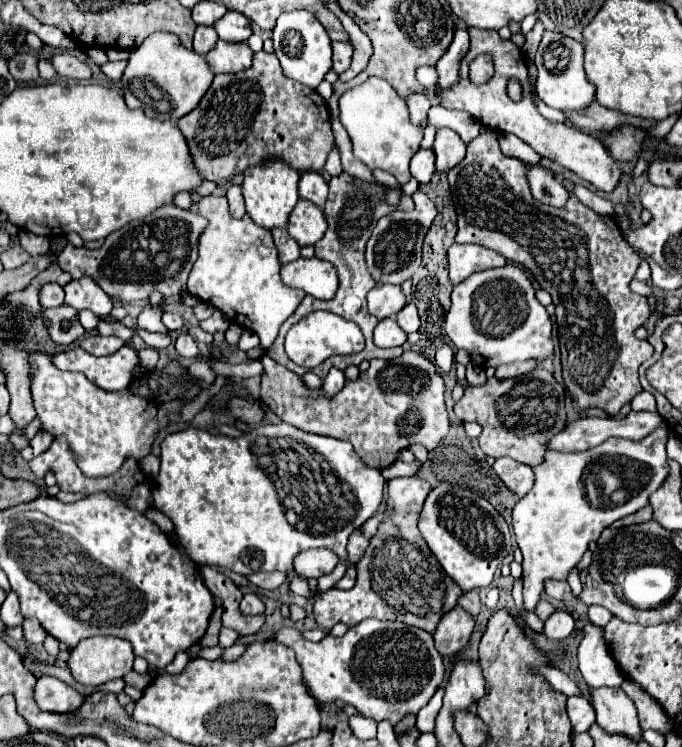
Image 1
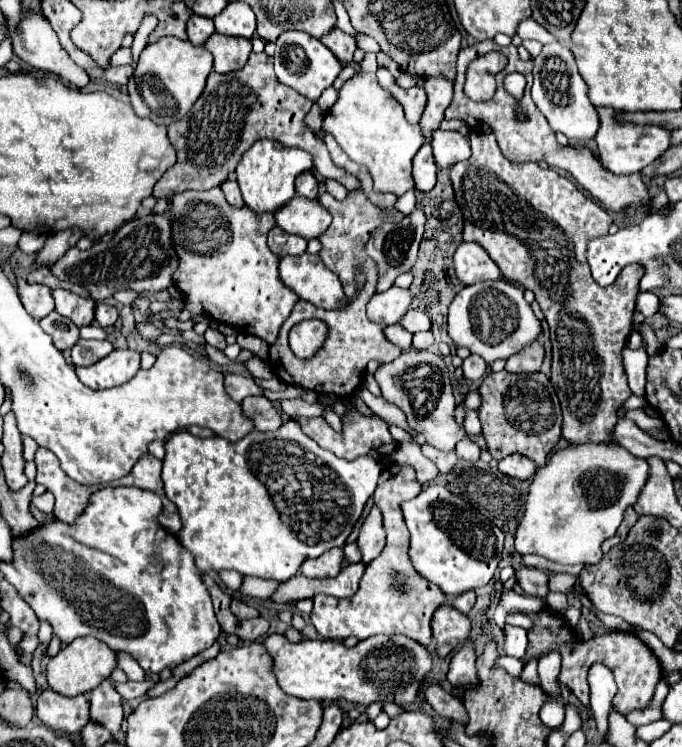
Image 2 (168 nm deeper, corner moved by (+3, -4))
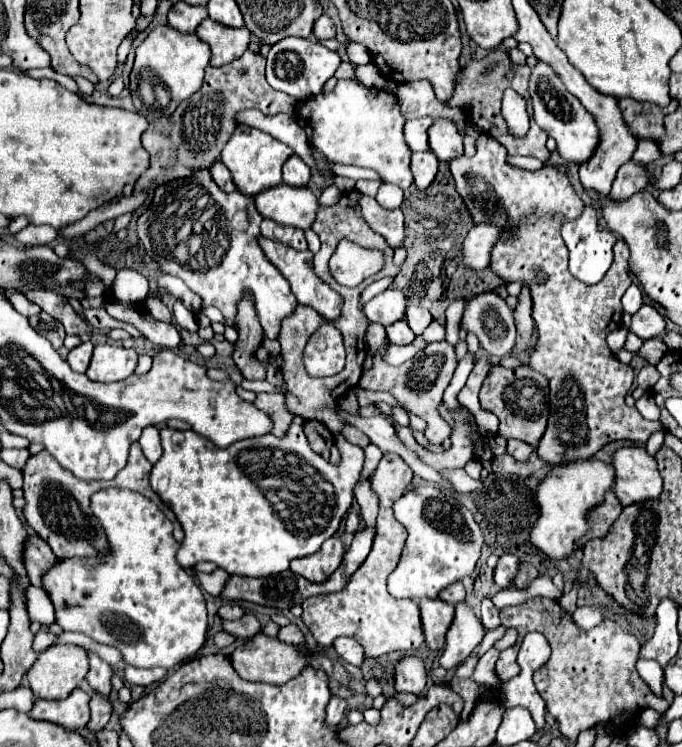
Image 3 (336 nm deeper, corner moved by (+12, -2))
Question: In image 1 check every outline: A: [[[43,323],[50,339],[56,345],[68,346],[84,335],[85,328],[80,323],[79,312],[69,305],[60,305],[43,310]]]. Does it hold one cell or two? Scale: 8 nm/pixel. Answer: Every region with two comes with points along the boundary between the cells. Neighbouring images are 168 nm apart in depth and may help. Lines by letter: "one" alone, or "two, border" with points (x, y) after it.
A: one

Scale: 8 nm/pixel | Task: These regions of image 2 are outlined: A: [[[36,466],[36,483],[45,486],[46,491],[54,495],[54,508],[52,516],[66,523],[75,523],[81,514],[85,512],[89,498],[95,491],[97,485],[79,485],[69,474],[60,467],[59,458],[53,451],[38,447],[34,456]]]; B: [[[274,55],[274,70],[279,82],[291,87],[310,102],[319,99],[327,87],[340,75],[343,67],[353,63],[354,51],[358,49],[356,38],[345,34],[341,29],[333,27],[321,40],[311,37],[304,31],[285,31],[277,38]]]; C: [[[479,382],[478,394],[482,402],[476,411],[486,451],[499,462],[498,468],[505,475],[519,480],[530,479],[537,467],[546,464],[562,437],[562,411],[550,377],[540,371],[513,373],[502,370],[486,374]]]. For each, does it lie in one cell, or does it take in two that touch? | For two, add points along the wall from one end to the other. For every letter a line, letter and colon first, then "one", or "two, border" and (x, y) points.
A: one
B: two, border (319, 40), (332, 52), (344, 65)
C: two, border (498, 461), (511, 453), (520, 453), (526, 455), (537, 466)

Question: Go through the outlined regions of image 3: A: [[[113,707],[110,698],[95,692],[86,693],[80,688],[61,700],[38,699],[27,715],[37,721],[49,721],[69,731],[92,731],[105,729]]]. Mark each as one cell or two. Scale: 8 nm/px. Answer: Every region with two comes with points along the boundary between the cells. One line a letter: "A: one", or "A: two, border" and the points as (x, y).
A: two, border (90, 693), (88, 701), (89, 717), (85, 724), (86, 730)

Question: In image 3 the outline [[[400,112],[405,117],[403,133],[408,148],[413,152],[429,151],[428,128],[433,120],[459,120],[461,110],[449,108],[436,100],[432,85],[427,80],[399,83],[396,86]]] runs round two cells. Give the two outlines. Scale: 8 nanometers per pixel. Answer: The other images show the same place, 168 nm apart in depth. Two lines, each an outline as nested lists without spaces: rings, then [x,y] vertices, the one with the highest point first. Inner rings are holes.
[[[427,80],[399,83],[395,95],[405,120],[424,116],[432,117],[433,120],[459,120],[463,117],[461,110],[449,108],[445,102],[436,100],[432,85]]]
[[[427,116],[414,120],[405,120],[403,133],[411,151],[429,151],[428,128],[431,127],[432,122],[432,117]]]

